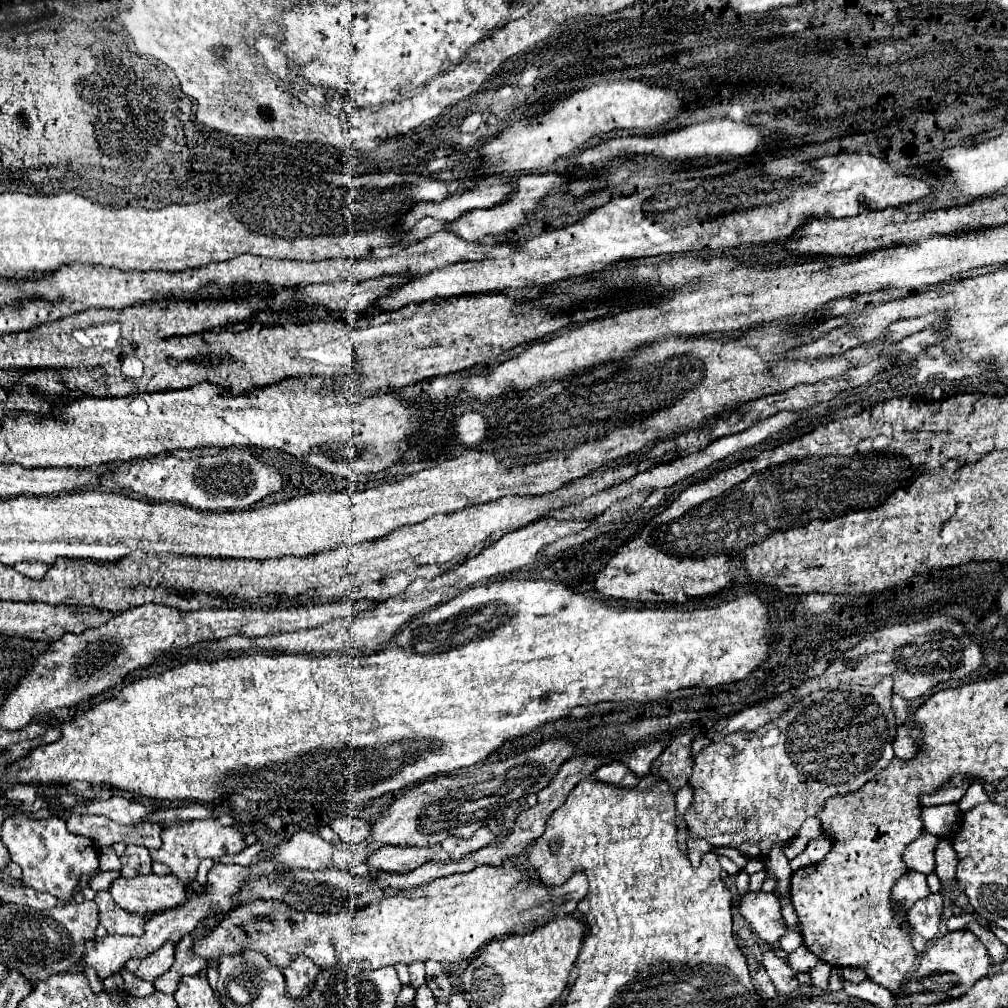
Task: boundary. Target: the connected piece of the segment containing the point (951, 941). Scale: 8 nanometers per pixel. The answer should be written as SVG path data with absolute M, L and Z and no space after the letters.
M948 932L934 940L928 950L920 956L918 968L910 978L906 980L904 996L910 996L912 1004L940 1004L950 998L964 996L978 980L986 978L988 968L992 966L992 960L982 946L982 942L972 932Z

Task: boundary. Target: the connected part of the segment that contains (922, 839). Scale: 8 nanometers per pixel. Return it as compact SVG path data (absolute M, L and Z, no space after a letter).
M922 832L906 850L904 850L904 862L908 870L930 874L934 872L934 850L936 850L938 838Z

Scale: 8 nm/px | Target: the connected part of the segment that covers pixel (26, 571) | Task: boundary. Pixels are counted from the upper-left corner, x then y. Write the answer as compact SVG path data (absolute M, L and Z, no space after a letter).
M22 562L22 564L16 564L16 570L30 578L42 578L48 572L48 566L42 562Z

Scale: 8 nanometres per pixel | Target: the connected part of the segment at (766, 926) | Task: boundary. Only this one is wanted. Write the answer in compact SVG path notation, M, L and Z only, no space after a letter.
M746 892L744 896L740 896L740 914L742 918L756 930L756 934L766 940L770 946L778 946L780 936L786 932L786 922L780 914L780 900L776 898L774 892Z

